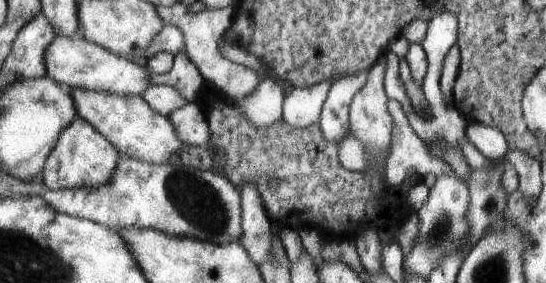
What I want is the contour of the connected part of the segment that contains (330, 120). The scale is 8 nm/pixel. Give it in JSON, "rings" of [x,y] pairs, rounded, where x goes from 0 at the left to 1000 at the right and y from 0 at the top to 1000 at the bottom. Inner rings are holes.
{"rings":[[[670,258],[636,272],[617,272],[597,343],[586,424],[584,459],[601,502],[623,502],[639,466],[639,375],[645,343],[672,286]]]}

